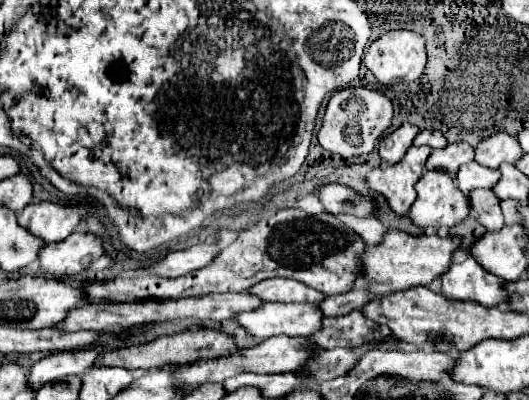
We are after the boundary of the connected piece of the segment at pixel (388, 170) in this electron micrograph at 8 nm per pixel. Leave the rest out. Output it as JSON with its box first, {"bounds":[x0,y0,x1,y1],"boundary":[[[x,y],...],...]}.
{"bounds":[366,145,430,217],"boundary":[[[412,145],[400,163],[388,165],[384,169],[376,167],[366,175],[366,185],[370,191],[382,195],[398,217],[408,215],[416,199],[414,185],[424,175],[424,163],[430,151],[430,147]]]}

